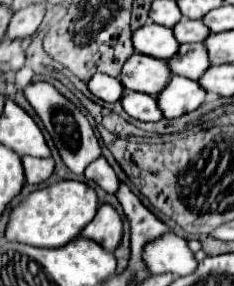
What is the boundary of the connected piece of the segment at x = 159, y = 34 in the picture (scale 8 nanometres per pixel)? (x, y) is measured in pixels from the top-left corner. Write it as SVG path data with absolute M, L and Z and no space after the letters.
M145 23L137 31L133 31L131 41L137 53L163 59L163 61L169 57L175 57L175 49L179 47L171 29L155 25L155 23Z

